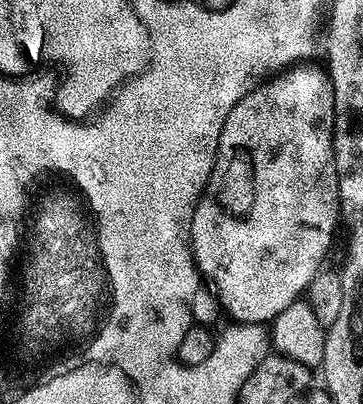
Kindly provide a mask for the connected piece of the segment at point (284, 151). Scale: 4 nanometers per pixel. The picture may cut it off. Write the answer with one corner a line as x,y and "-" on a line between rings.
310,62
291,66
255,83
246,96
240,98
236,102
236,106
232,106
232,110
224,122
224,130
220,130
218,153
214,156
212,174
198,200
191,222
194,262
198,265
199,273
203,277
211,276
214,279
216,284
214,286
227,317
243,320
243,325
246,326
273,322
282,310
287,309
305,293
308,282
312,282
314,275
323,267
322,258
330,252
334,231
340,228
338,177
338,171
334,165
334,91
325,67
313,68

